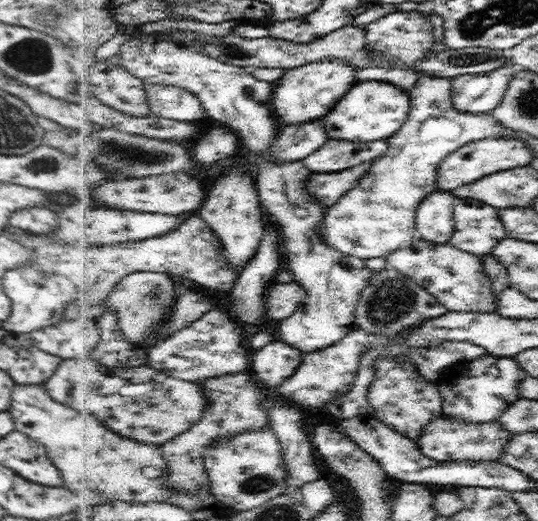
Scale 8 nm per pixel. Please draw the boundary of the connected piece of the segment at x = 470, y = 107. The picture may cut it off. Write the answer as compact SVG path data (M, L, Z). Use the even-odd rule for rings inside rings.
M509 55L508 58L509 60L504 67L495 69L490 73L466 74L452 79L453 98L460 111L471 114L489 114L501 106L501 103L505 101L505 97L509 93L512 80L517 75L513 59Z

